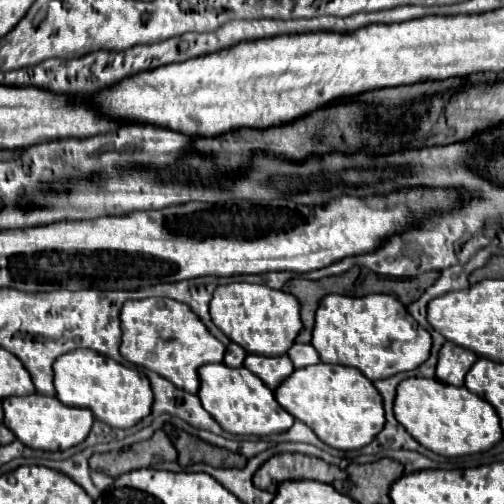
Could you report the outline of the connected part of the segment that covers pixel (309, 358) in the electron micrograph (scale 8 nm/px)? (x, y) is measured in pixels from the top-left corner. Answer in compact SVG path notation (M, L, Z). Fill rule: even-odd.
M292 344L292 348L288 350L288 358L294 362L294 368L306 368L312 364L318 364L318 352L312 344Z

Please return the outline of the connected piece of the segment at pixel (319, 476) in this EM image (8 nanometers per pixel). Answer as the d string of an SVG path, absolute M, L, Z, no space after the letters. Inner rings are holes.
M274 454L270 460L266 460L260 470L254 474L254 486L262 488L266 492L276 492L276 488L286 480L320 480L332 484L336 478L344 478L346 474L326 464L320 458L306 456L306 454Z

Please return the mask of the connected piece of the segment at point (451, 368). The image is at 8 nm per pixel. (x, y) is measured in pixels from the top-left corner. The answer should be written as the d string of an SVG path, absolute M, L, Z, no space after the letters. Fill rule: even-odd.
M446 342L438 356L436 378L452 386L464 386L464 376L476 360L478 356L472 350L466 350L454 342Z

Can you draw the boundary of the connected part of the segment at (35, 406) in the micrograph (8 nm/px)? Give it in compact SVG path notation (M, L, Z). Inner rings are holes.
M30 394L30 396L12 396L2 400L4 406L4 426L8 426L14 436L36 450L66 450L80 444L94 422L94 414L84 408L74 408L62 404L54 396Z

